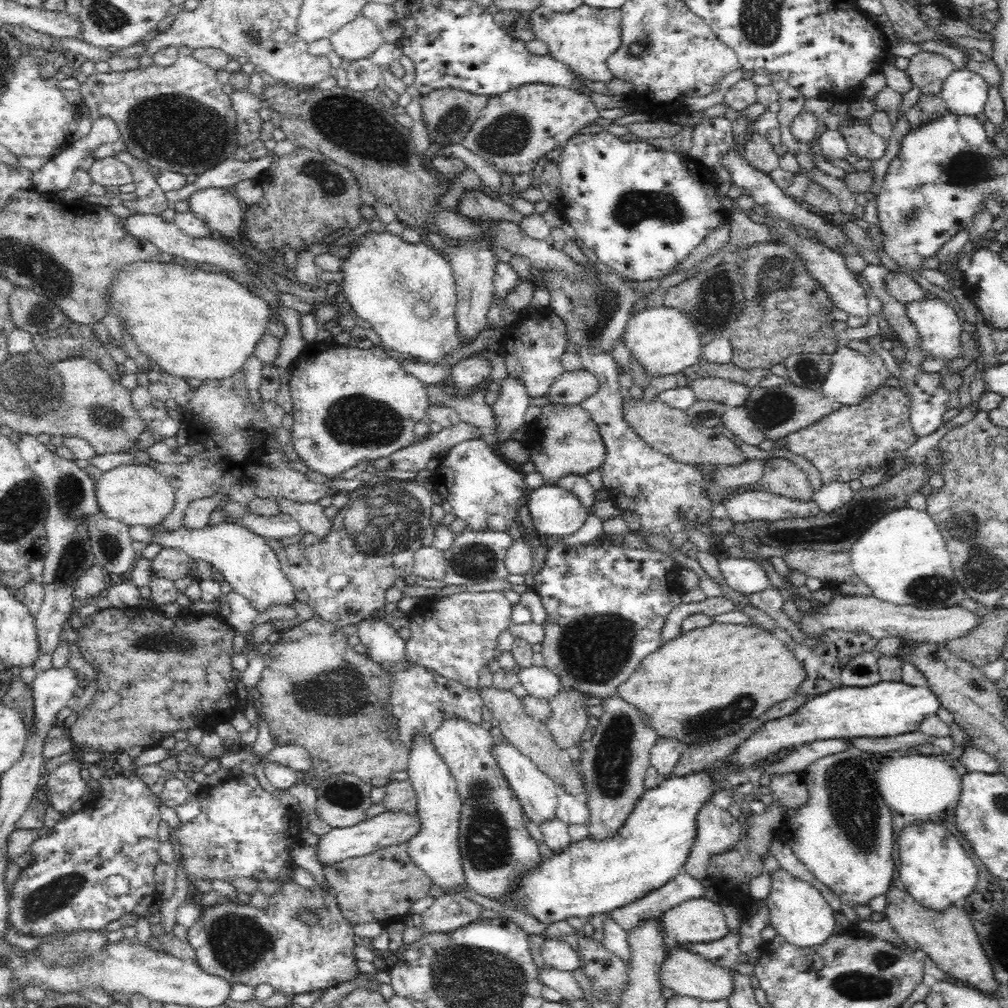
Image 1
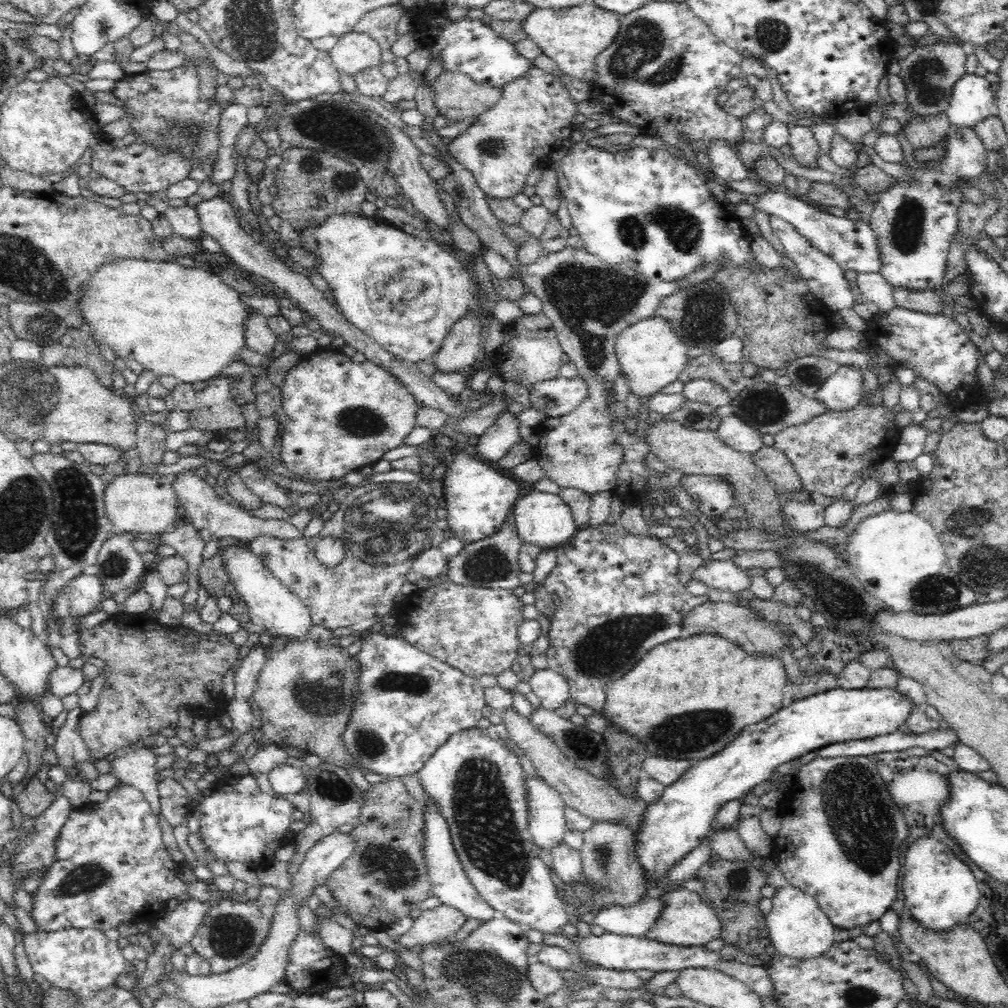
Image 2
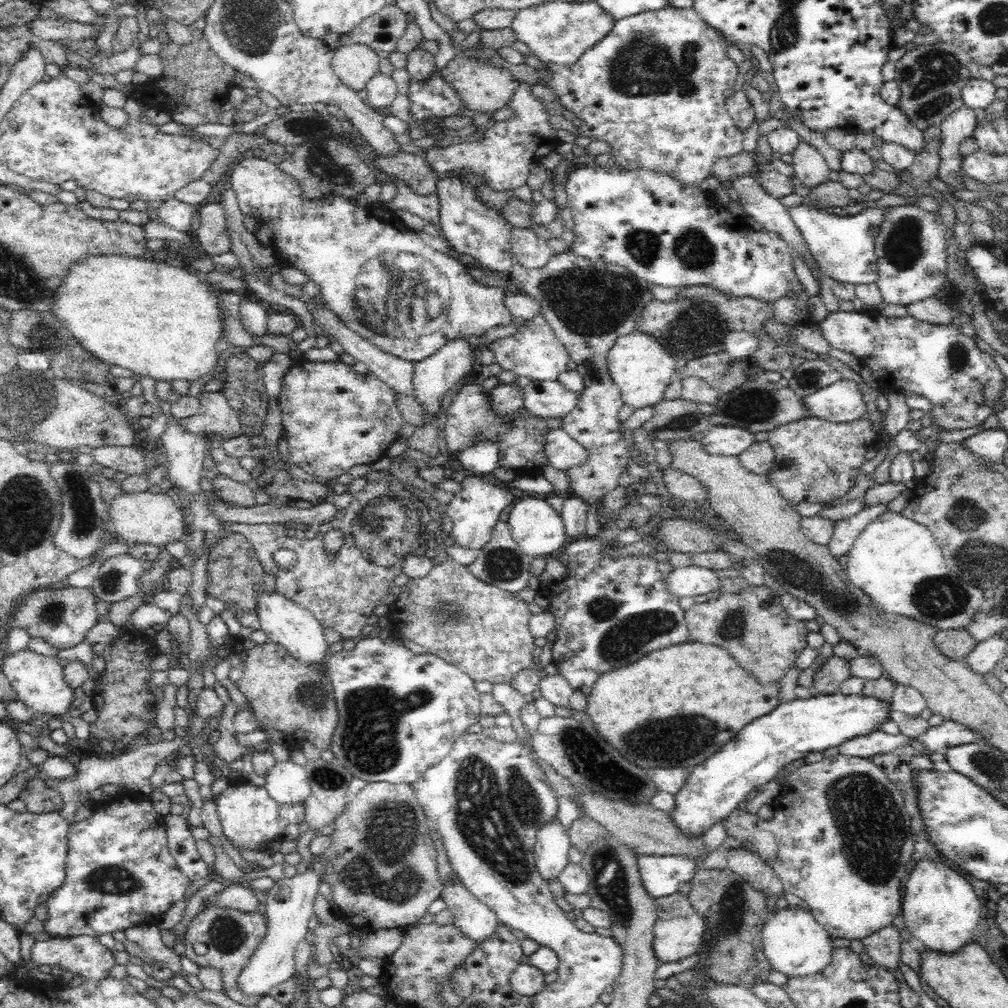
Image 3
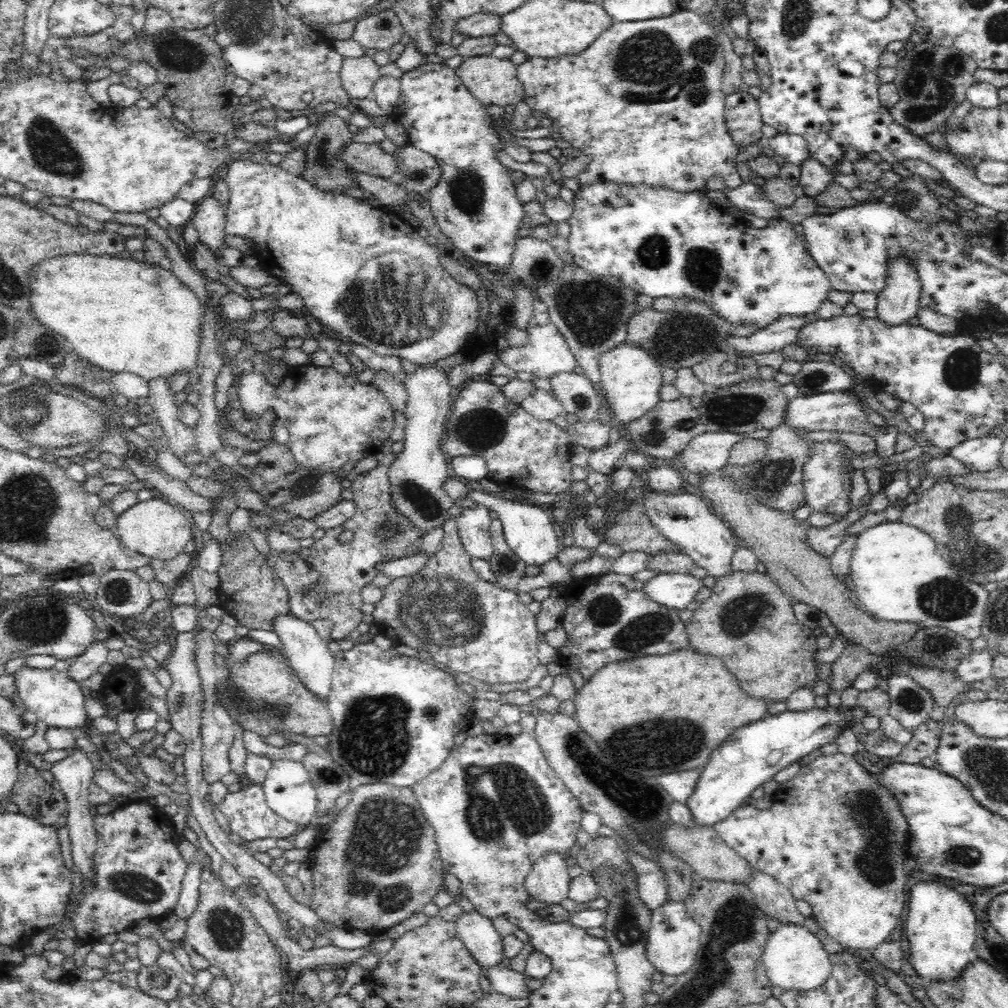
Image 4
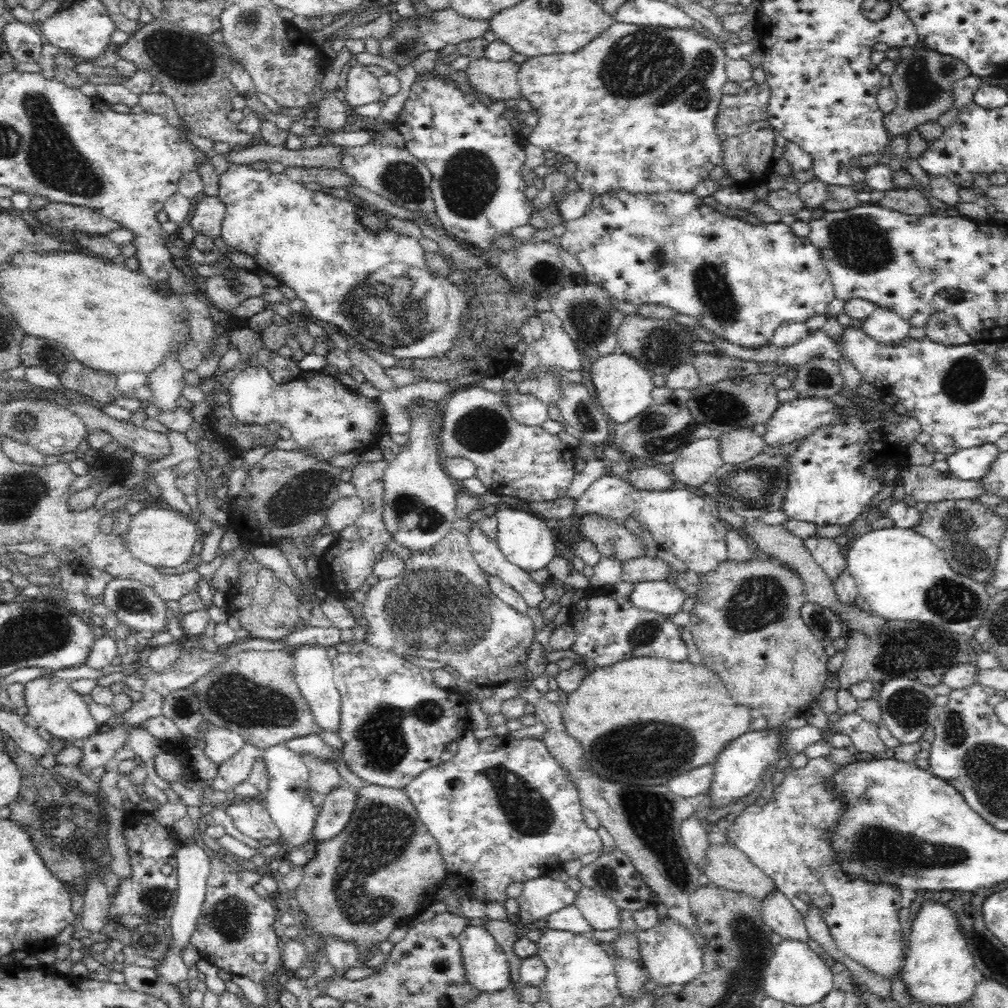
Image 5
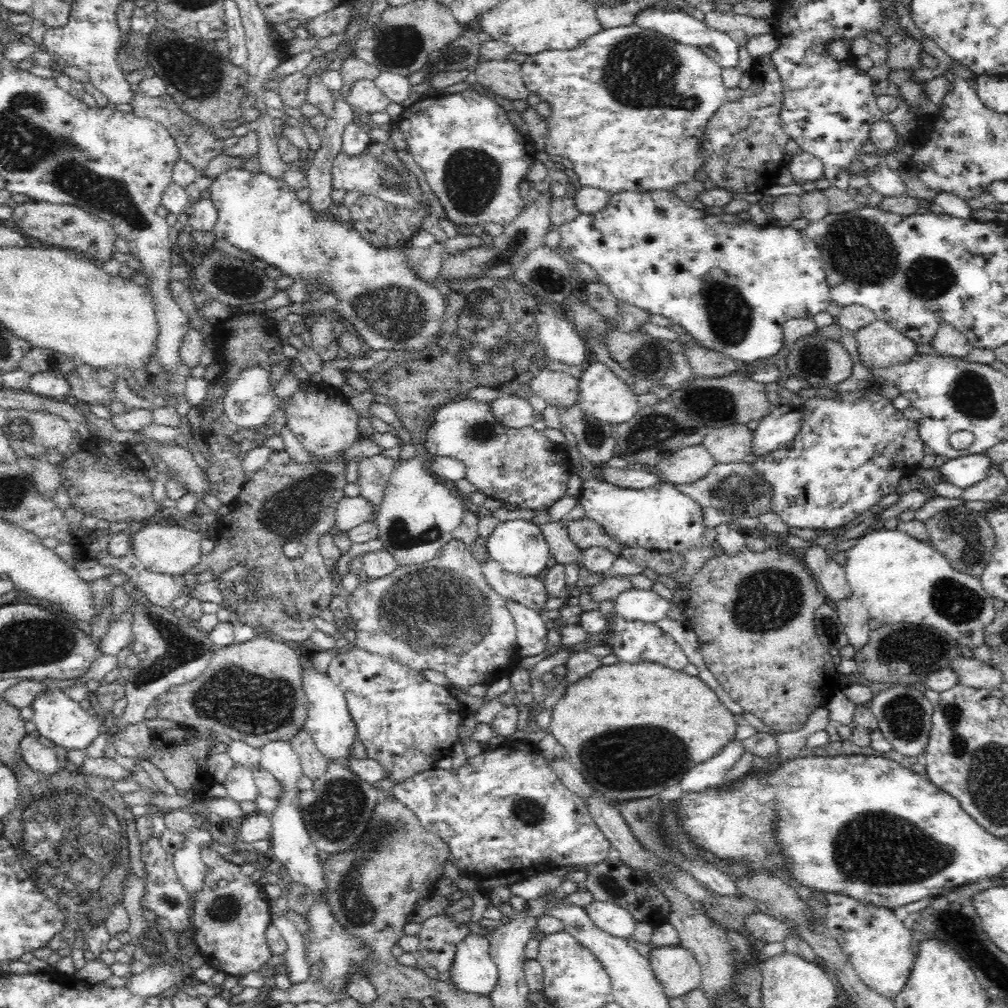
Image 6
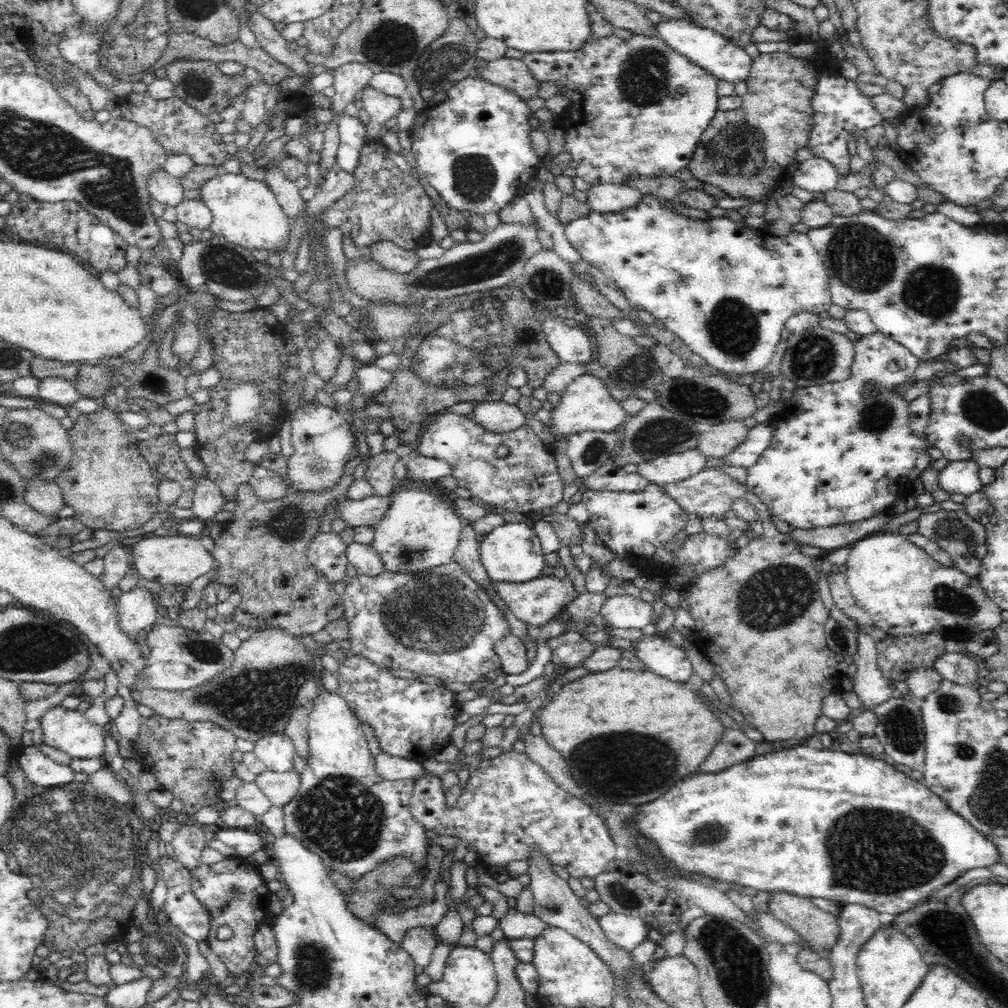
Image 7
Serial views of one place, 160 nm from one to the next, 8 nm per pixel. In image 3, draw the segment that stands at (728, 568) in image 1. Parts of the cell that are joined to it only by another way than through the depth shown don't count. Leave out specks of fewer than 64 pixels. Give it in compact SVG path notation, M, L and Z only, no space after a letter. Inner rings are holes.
M696 565L674 568L666 578L666 591L682 598L708 594L720 588L720 576L710 568Z

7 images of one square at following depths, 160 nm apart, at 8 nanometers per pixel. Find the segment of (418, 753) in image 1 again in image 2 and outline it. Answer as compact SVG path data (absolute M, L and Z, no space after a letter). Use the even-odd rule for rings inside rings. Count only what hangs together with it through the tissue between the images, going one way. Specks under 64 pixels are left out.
M428 798L426 806L423 808L425 820L423 850L433 895L437 896L442 904L462 911L466 918L478 918L478 920L482 920L482 923L489 921L494 918L494 909L481 899L475 886L469 881L468 875L454 850L454 845L452 845L450 825L448 825L446 818L442 817L438 806L434 798Z

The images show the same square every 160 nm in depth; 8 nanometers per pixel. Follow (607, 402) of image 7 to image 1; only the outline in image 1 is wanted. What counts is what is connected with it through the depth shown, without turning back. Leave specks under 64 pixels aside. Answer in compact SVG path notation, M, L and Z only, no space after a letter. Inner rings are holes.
M649 307L637 312L628 321L623 342L651 378L656 375L675 375L702 359L700 339L704 334L690 320L687 314L674 308Z

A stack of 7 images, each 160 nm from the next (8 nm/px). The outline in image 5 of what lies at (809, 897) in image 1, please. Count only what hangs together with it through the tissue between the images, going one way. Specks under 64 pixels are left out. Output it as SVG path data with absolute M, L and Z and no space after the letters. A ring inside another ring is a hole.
M782 939L773 948L773 955L769 958L764 970L764 991L766 997L779 1000L783 1004L808 1006L820 1002L825 994L833 987L833 972L806 942L800 939Z

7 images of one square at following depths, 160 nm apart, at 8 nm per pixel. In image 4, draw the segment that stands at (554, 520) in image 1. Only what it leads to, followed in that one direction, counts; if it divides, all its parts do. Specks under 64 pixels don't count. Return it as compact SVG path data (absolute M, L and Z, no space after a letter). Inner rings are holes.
M472 484L470 485L468 498L477 505L484 505L490 511L498 512L498 519L503 526L506 544L514 551L519 560L524 561L527 565L530 564L530 566L541 567L549 560L556 559L556 555L562 549L562 541L550 516L549 508L514 497L502 497Z

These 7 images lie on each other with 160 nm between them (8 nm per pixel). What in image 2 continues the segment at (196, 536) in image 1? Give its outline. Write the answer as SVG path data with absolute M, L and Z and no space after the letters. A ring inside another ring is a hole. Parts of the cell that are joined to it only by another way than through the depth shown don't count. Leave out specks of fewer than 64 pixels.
M228 545L221 552L230 580L242 602L248 607L249 622L269 630L272 637L292 637L305 639L313 625L310 609L280 579L270 573L260 555L252 552L249 545Z

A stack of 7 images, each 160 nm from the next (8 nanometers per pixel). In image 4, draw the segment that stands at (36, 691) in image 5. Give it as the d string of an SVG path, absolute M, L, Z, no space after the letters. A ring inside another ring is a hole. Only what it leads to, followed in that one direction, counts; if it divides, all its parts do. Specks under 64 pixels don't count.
M24 665L18 668L13 676L24 710L35 713L38 721L49 728L64 728L79 733L84 724L89 723L85 710L87 698L82 694L82 687L66 673L58 672L56 668L40 670Z

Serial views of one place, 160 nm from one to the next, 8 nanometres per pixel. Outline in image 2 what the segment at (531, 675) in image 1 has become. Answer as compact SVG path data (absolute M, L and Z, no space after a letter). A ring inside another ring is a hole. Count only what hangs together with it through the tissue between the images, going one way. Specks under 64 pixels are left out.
M536 670L529 680L532 691L547 710L556 710L570 699L568 680L552 670Z

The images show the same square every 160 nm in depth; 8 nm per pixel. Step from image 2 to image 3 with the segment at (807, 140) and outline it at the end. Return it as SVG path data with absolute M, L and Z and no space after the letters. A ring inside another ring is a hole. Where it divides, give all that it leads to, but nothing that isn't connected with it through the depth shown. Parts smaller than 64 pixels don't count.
M800 141L792 155L791 165L794 167L795 179L800 185L812 189L829 181L831 170L822 154L812 144Z

